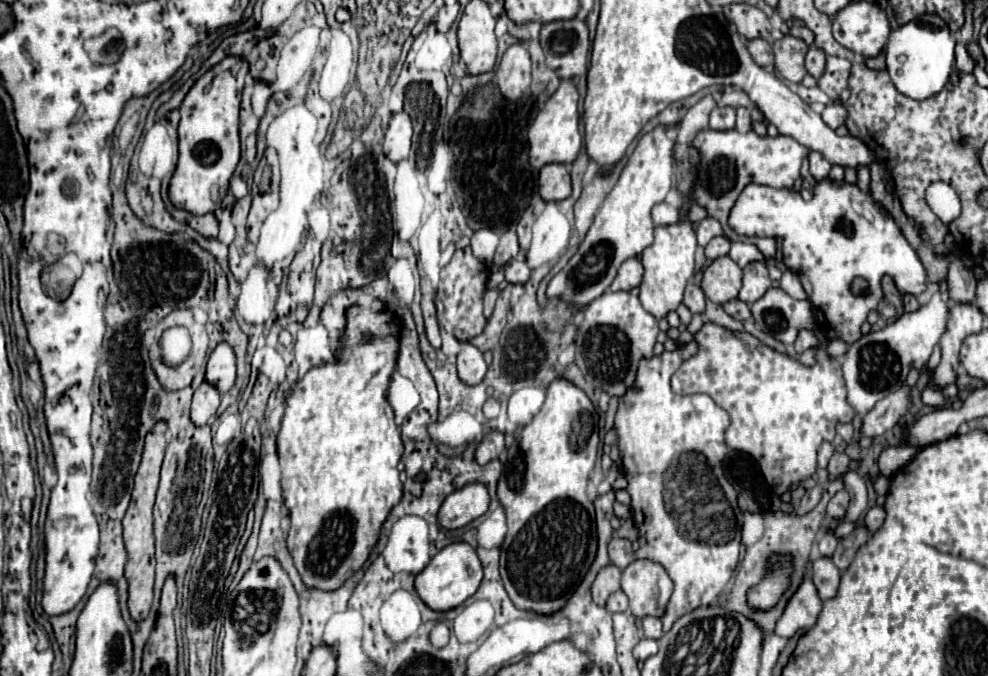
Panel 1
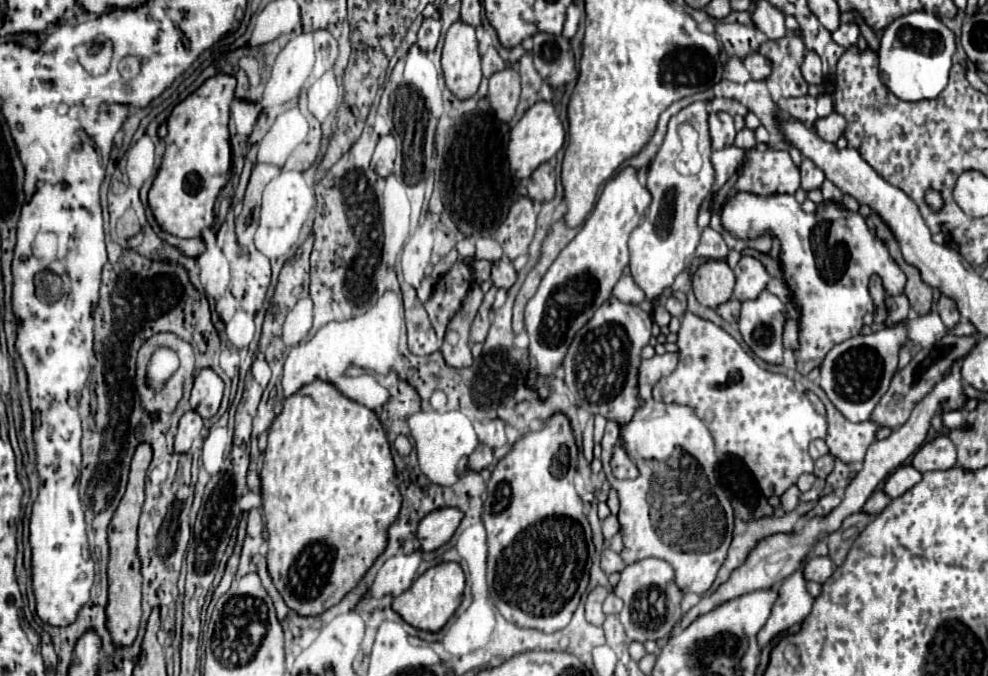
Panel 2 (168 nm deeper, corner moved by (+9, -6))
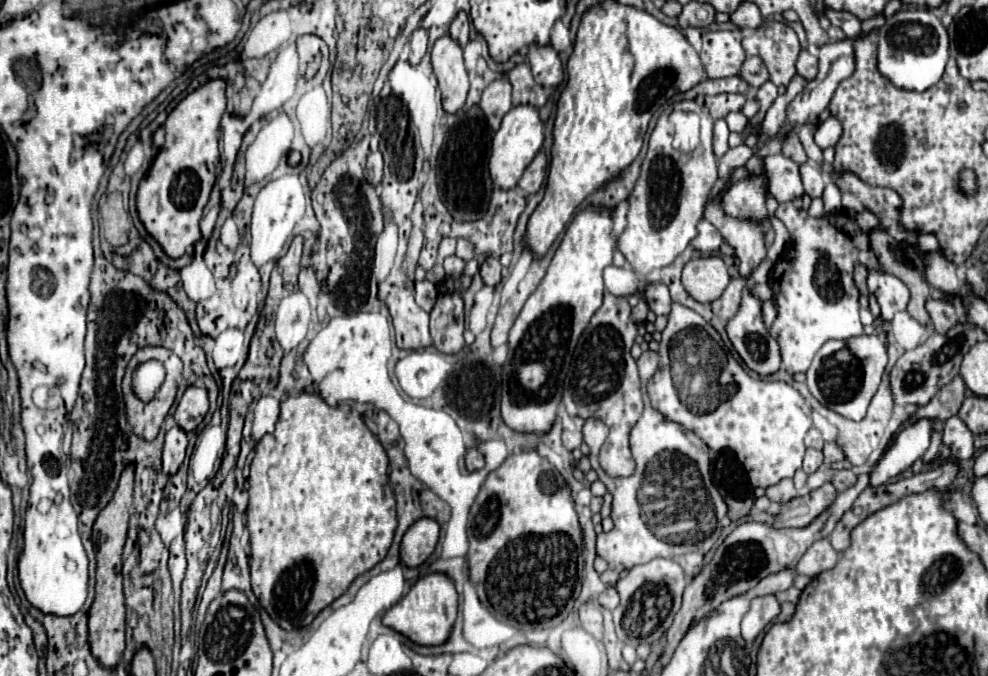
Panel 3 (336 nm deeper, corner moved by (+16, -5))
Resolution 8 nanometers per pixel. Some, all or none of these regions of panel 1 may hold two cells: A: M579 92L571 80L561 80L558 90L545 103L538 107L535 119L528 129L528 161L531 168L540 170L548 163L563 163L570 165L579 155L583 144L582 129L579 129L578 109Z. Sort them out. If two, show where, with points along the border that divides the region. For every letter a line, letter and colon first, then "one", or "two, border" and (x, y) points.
A: one

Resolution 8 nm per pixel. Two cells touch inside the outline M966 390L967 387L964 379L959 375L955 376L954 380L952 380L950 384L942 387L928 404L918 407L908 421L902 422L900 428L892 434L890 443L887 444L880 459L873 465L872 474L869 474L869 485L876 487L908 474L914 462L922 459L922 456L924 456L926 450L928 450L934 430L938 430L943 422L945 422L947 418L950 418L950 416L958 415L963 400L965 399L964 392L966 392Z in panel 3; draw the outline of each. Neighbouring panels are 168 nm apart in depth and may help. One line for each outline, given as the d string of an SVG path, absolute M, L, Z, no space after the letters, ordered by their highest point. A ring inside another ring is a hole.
M959 375L955 376L954 380L942 387L928 404L918 407L908 421L916 422L922 418L928 418L939 420L943 424L950 416L958 415L966 390L964 379Z
M928 418L902 422L900 428L892 434L880 459L873 465L869 485L876 487L908 474L914 462L922 459L928 450L934 430L941 426L939 420Z

